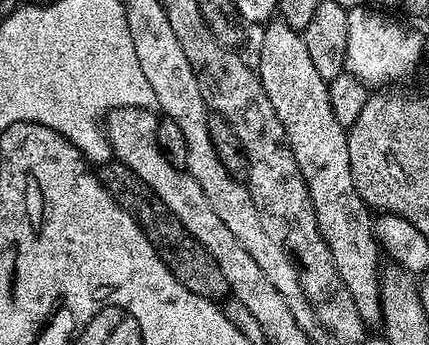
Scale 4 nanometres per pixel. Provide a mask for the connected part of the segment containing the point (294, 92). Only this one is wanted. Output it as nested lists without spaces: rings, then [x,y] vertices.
[[[279,20],[267,23],[263,30],[258,65],[260,83],[262,88],[266,88],[266,96],[270,96],[274,112],[278,112],[278,120],[282,120],[290,152],[294,152],[294,160],[298,160],[298,172],[302,172],[302,180],[306,180],[322,240],[326,240],[326,248],[330,248],[330,256],[334,256],[334,268],[338,268],[338,276],[342,276],[342,284],[350,288],[350,296],[354,296],[354,304],[358,307],[358,316],[362,316],[369,327],[379,327],[382,322],[382,249],[373,230],[373,211],[362,200],[350,172],[347,129],[338,116],[334,116],[334,108],[330,108],[328,83],[318,76],[306,53],[303,33]]]

